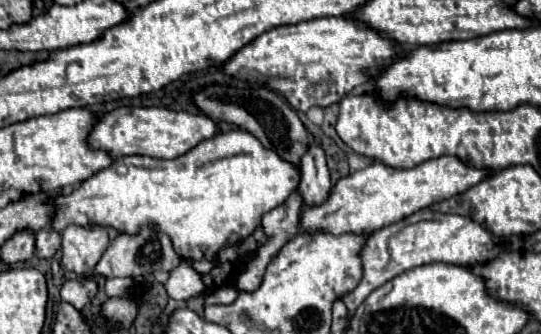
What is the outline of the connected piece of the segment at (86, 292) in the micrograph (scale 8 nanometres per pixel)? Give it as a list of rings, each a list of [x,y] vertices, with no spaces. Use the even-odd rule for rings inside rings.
[[[67,281],[61,287],[61,299],[71,303],[75,309],[83,309],[91,297],[97,293],[97,285],[93,281]]]

